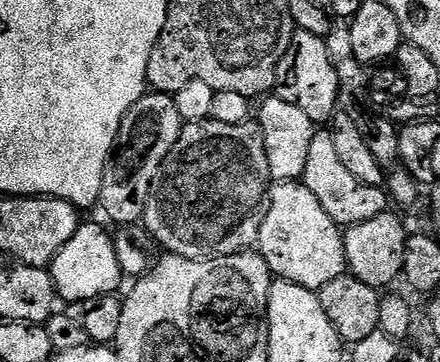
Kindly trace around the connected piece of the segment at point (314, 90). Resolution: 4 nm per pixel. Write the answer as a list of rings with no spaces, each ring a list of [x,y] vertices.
[[[302,31],[296,32],[291,50],[281,59],[277,79],[275,80],[274,96],[285,99],[285,103],[293,103],[293,107],[301,107],[305,115],[316,123],[330,122],[336,116],[339,104],[339,84],[337,71],[329,60],[327,42],[317,35],[309,35]]]

